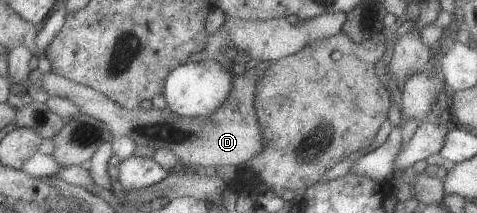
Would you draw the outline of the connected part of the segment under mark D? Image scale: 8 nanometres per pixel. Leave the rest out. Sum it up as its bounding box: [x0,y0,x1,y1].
[42,67,264,168]

